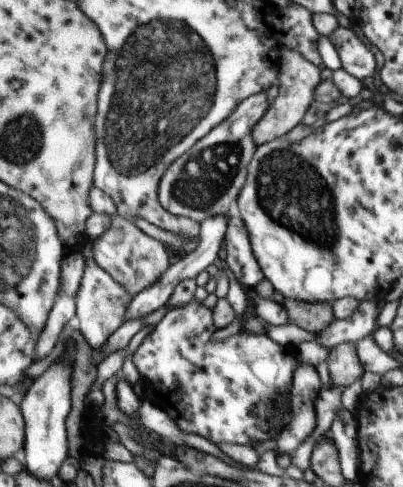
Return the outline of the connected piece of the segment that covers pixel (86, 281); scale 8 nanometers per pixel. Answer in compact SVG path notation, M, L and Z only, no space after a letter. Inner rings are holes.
M89 241L81 253L86 257L86 267L76 296L76 316L81 324L79 331L83 334L87 345L91 347L91 350L99 352L109 337L124 323L133 296L117 284L109 273L95 264L91 255L92 241Z

